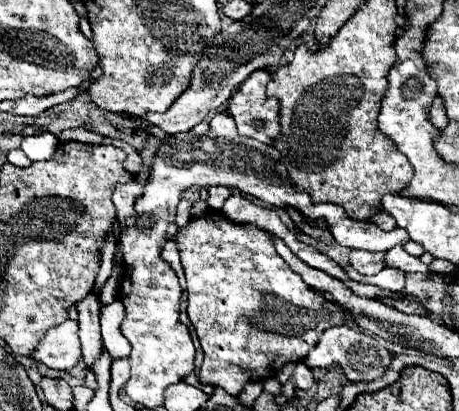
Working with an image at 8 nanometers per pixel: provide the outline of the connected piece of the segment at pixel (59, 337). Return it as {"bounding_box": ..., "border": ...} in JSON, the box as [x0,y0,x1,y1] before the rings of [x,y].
{"bounding_box":[33,320,81,370],"border":[[[67,320],[45,334],[43,340],[37,344],[33,358],[56,370],[70,370],[81,360],[81,344],[77,336],[77,322]]]}

